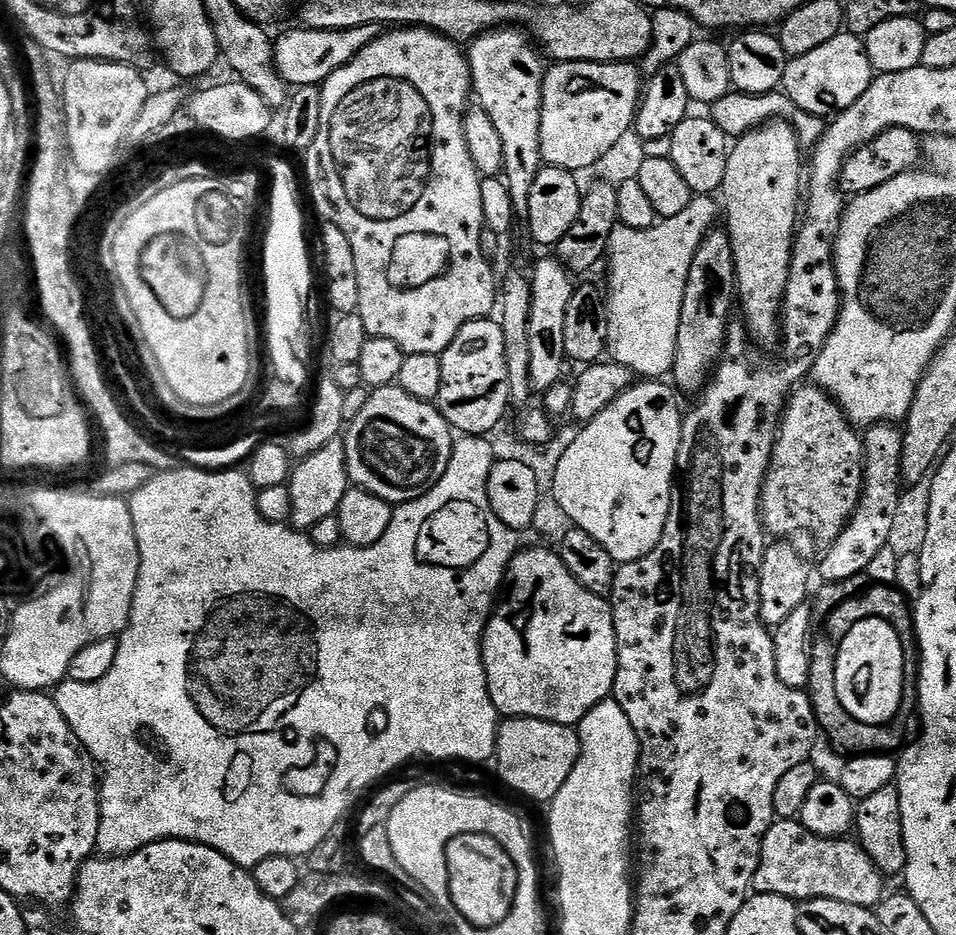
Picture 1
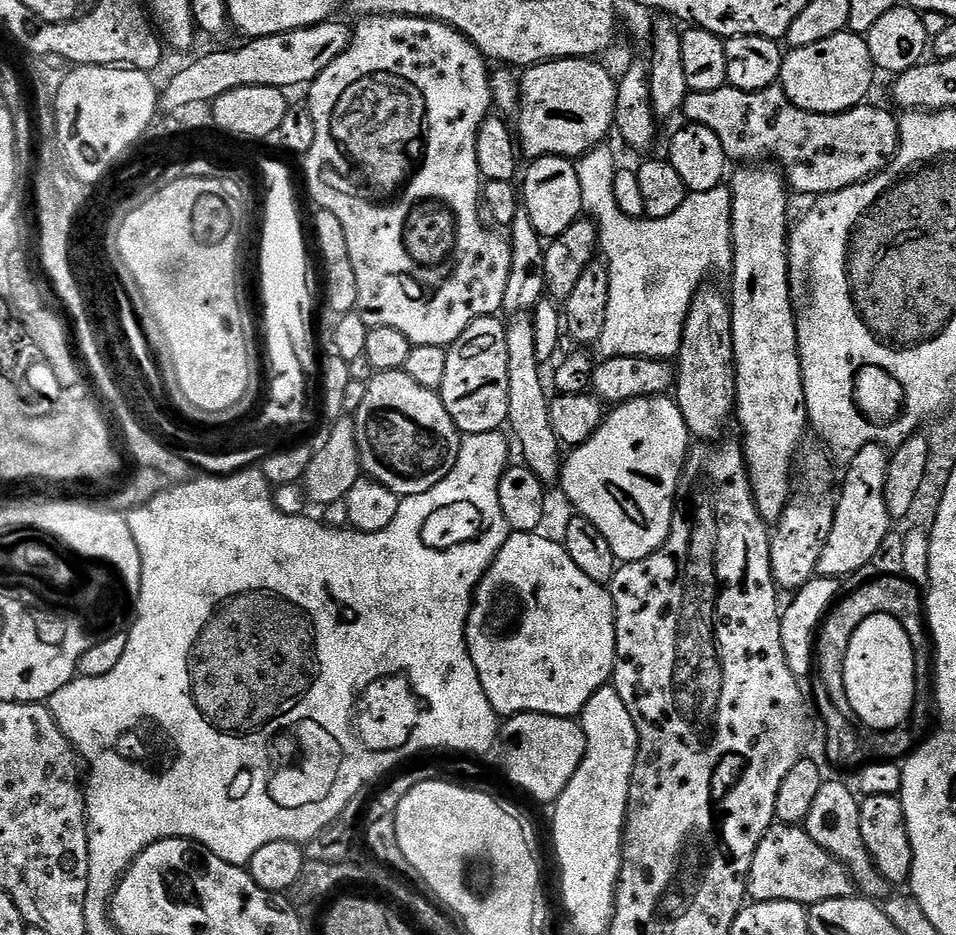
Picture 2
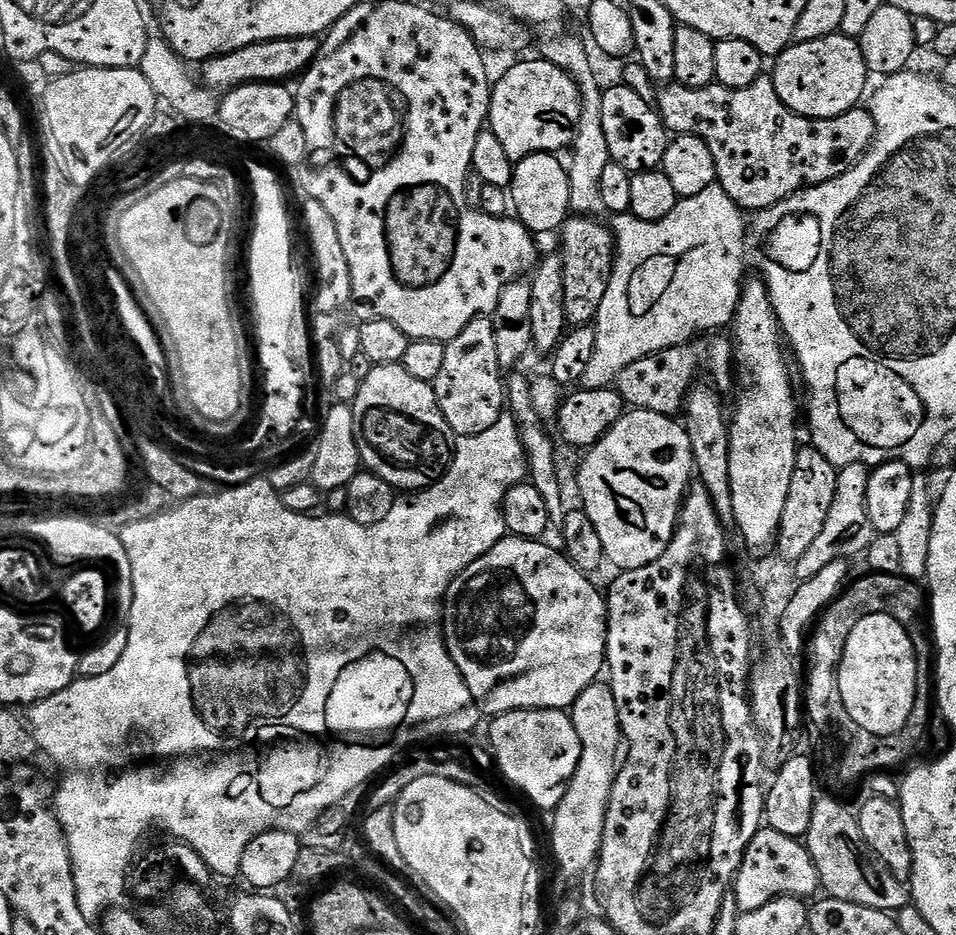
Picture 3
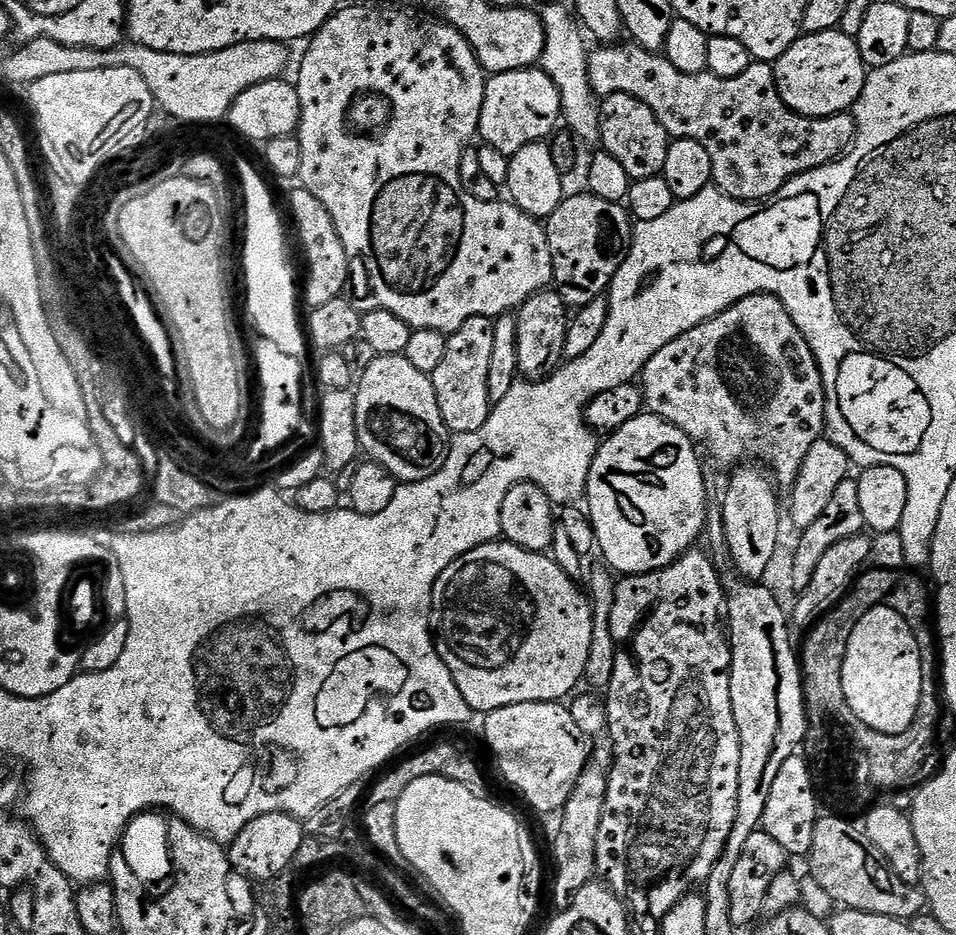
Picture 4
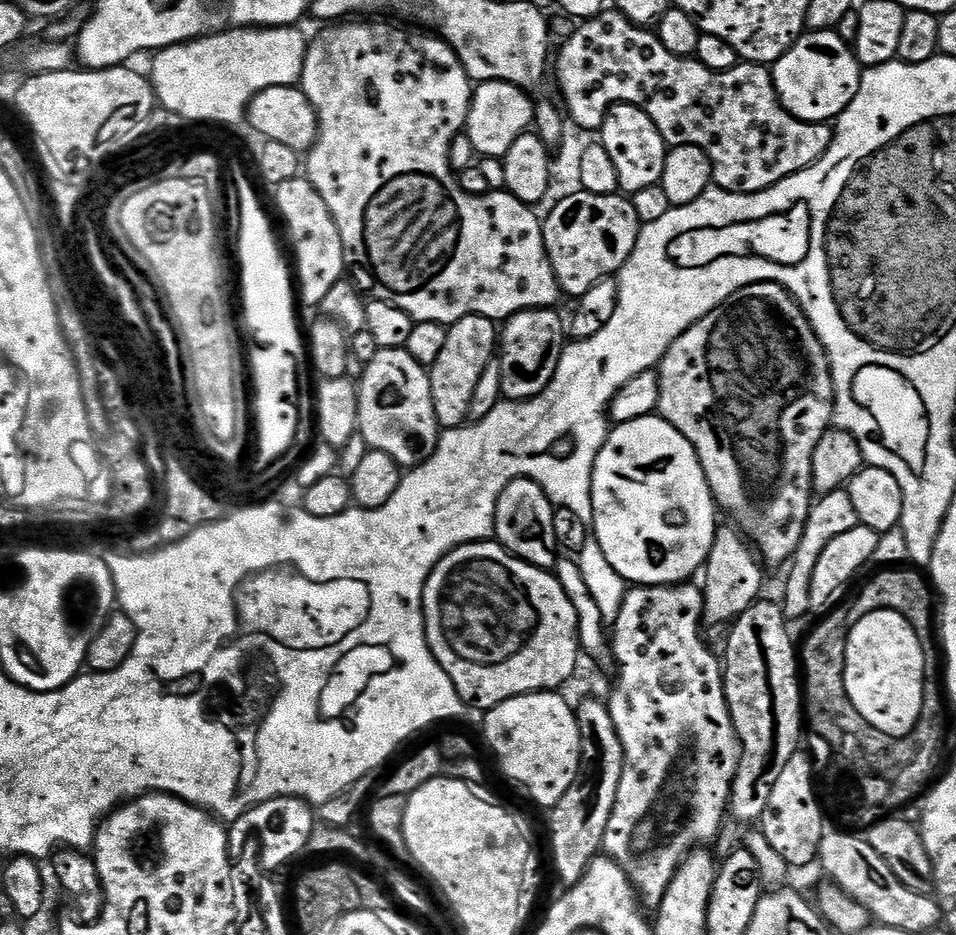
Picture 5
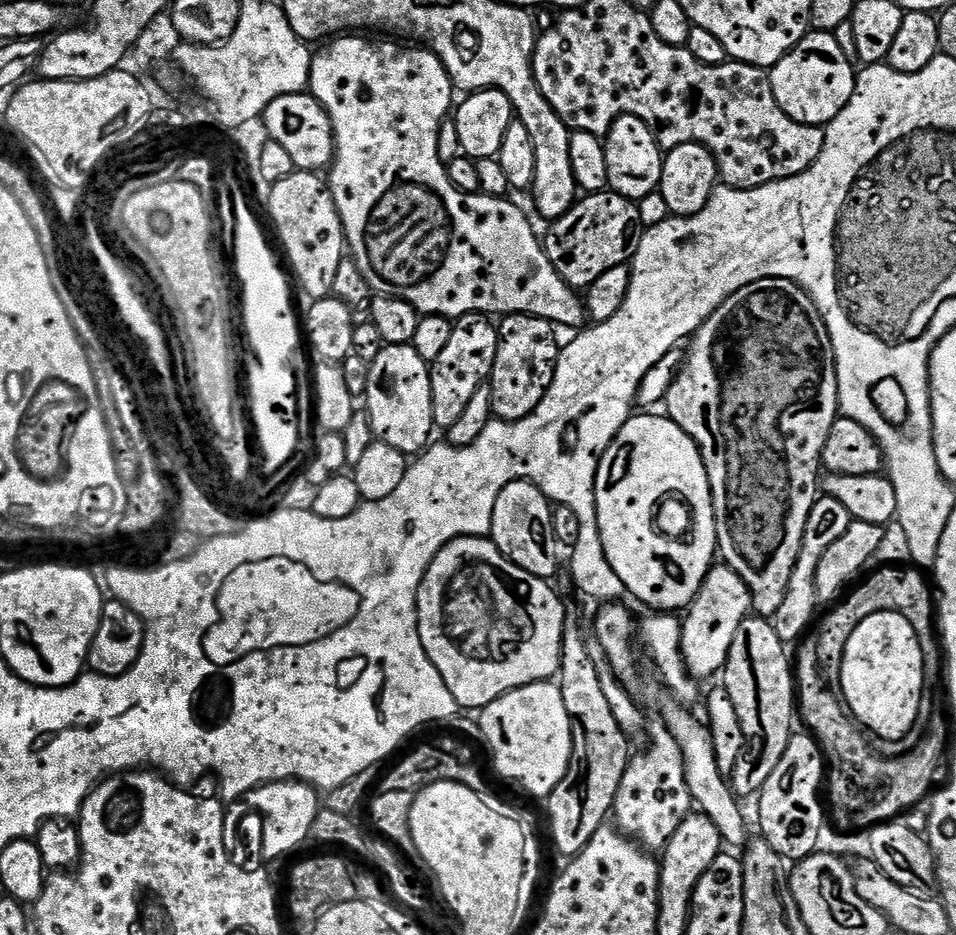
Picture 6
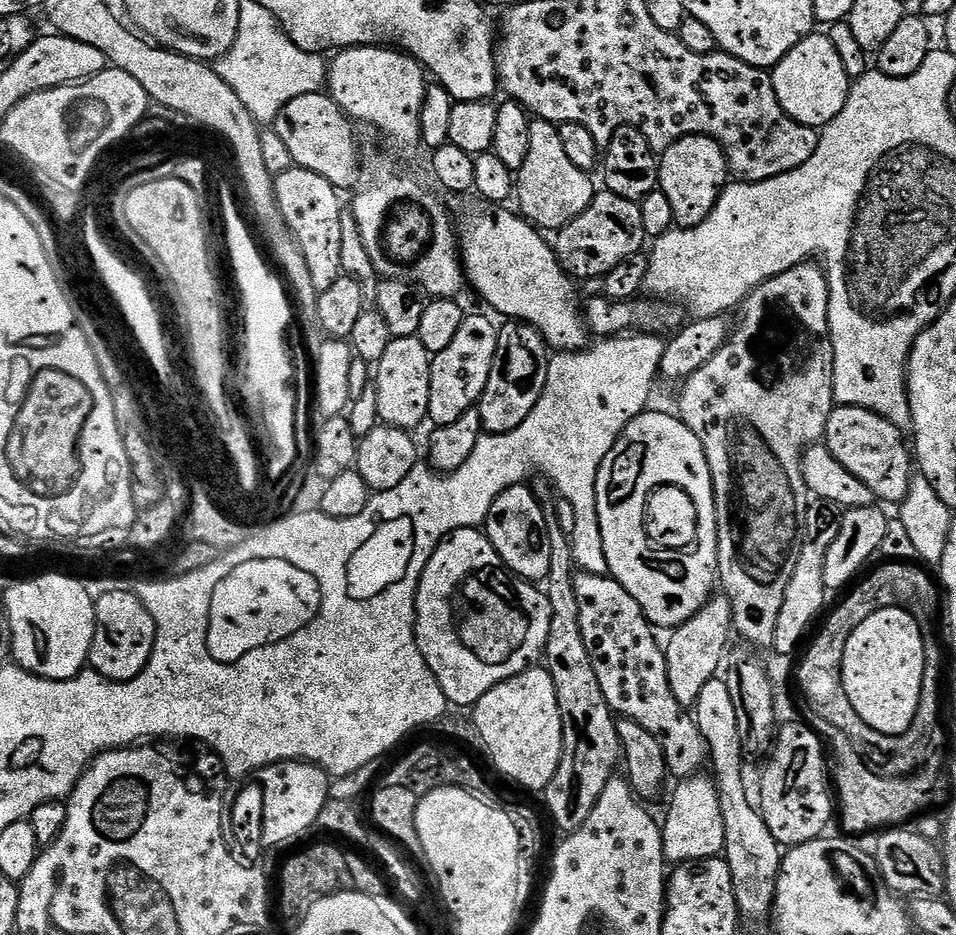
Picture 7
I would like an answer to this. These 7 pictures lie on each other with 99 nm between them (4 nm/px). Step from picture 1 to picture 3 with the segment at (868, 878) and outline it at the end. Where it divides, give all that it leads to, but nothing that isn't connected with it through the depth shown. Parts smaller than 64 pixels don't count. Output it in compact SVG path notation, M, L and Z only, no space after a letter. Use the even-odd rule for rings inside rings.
M764 826L754 834L730 892L736 897L740 911L749 912L758 910L758 906L766 906L766 902L779 896L815 897L816 888L818 892L820 887L820 875L810 858L807 843L795 836L778 834L778 830Z

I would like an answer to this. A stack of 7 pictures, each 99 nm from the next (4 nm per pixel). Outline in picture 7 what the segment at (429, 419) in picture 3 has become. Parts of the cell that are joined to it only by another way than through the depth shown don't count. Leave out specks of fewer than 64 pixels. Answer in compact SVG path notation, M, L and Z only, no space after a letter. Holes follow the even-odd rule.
M419 335L397 336L386 346L386 354L376 361L374 383L378 394L378 414L389 428L413 430L428 420L432 356L422 346Z

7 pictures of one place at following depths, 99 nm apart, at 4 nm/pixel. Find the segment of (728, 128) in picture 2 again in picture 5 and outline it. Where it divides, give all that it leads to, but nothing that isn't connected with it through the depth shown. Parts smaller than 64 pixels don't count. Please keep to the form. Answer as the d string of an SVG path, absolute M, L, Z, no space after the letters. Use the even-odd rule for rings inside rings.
M605 10L601 12L600 15L593 16L592 19L583 21L583 23L579 25L579 27L580 29L578 29L577 32L574 33L573 36L570 37L569 40L566 41L565 44L561 46L560 53L558 53L557 56L555 53L554 72L556 68L556 80L558 83L560 83L561 94L564 95L565 105L563 104L563 107L566 109L566 112L567 112L566 107L568 107L569 113L567 112L567 115L570 117L570 120L571 120L570 115L572 115L573 122L576 123L578 127L585 128L585 130L588 132L595 133L597 130L599 130L599 128L604 124L606 114L616 104L633 104L634 106L638 106L644 111L644 113L648 115L648 117L650 118L650 122L654 122L654 126L658 126L658 134L662 134L662 138L664 139L665 144L674 148L677 148L678 146L686 146L687 144L689 144L690 146L698 146L699 148L701 148L702 151L704 151L704 153L710 158L710 162L712 163L712 179L714 181L715 187L721 188L722 190L726 190L727 192L761 192L762 190L766 190L767 188L772 188L778 182L782 182L782 178L786 178L790 174L798 174L804 168L809 168L814 161L821 160L821 158L824 157L825 154L827 154L828 147L831 146L832 144L834 128L831 123L825 122L822 124L810 124L808 123L807 120L800 120L798 117L790 115L789 112L786 111L786 109L784 109L783 106L781 106L780 99L778 98L778 94L776 93L776 87L774 86L774 82L772 81L772 73L771 71L769 71L767 67L765 67L765 65L749 64L747 62L741 62L736 64L730 70L726 70L725 72L715 72L714 70L710 70L706 66L702 66L699 60L695 58L689 58L689 60L687 60L687 58L684 57L687 55L677 54L675 51L673 51L673 49L670 49L666 45L664 45L663 40L660 39L659 35L657 35L655 31L649 30L647 28L640 28L637 24L635 24L634 22L630 22L623 16L623 14L615 10Z

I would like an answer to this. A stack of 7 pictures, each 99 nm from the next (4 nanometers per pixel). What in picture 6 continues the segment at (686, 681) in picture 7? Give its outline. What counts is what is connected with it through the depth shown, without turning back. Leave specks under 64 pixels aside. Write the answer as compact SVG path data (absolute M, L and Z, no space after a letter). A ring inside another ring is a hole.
M725 564L713 565L682 620L682 648L689 674L701 678L723 673L730 646L734 646L734 634L748 618L751 606L749 588L742 578Z

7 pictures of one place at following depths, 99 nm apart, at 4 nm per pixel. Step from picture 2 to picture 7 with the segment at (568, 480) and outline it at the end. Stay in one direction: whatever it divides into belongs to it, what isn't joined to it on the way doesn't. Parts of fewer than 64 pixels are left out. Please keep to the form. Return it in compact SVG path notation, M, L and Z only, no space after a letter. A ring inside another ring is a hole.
M646 410L641 416L635 416L628 423L626 430L621 432L620 437L616 439L616 444L610 450L610 454L606 454L606 458L598 470L598 478L596 479L598 522L602 526L602 542L606 550L609 573L637 600L649 625L655 626L657 629L660 627L675 630L702 610L718 584L720 563L718 562L718 530L716 529L716 495L712 489L712 475L710 474L710 466L706 462L702 442L698 442L696 435L686 427L679 415L667 416L664 412L652 411Z

